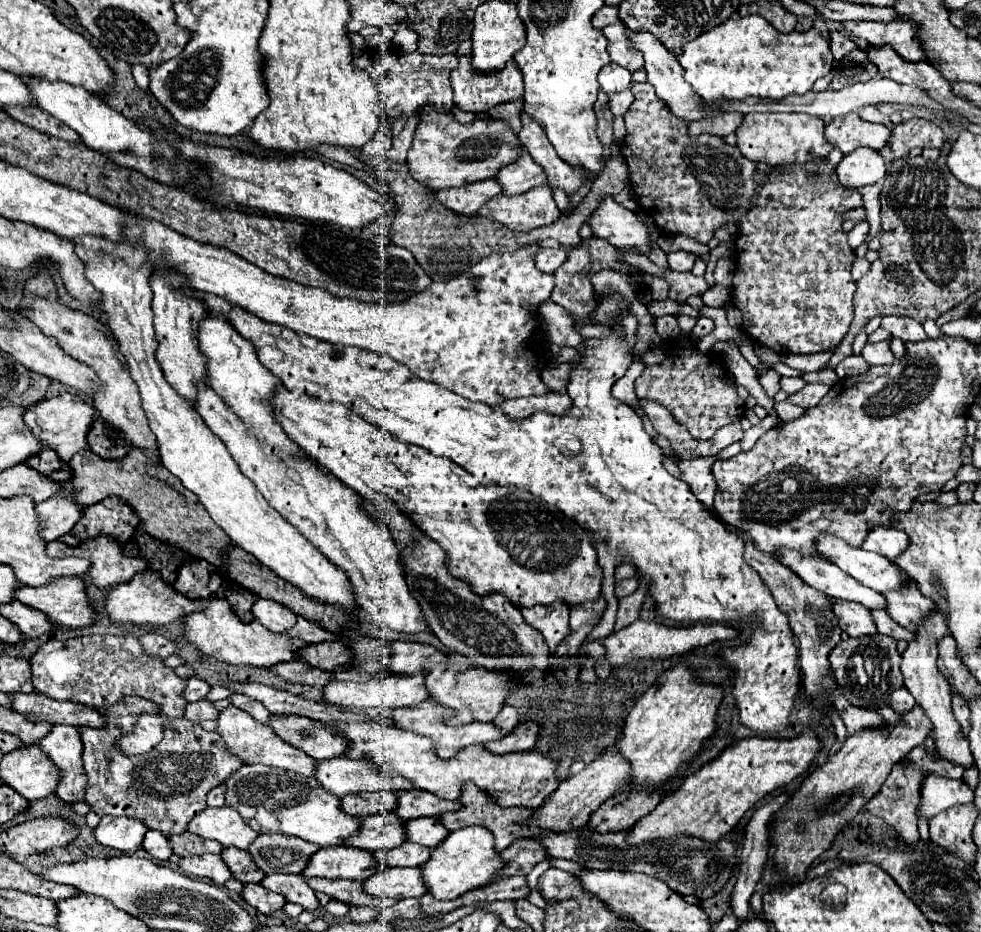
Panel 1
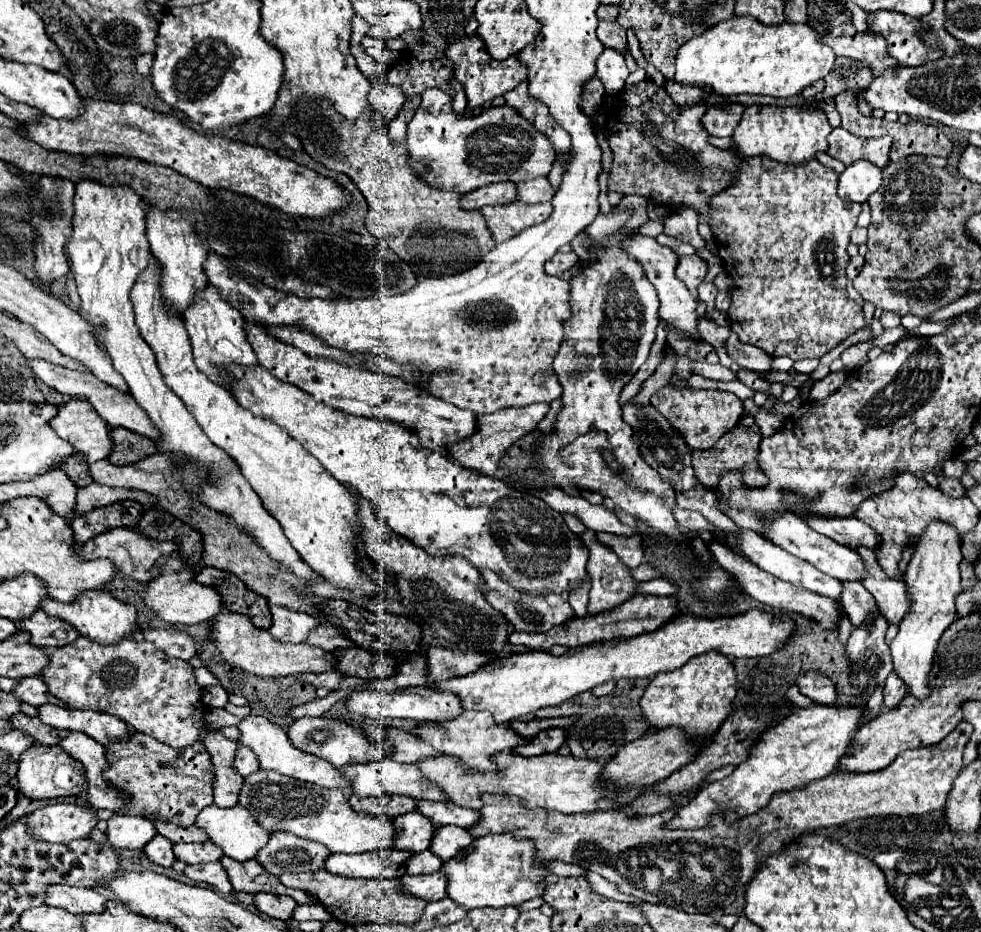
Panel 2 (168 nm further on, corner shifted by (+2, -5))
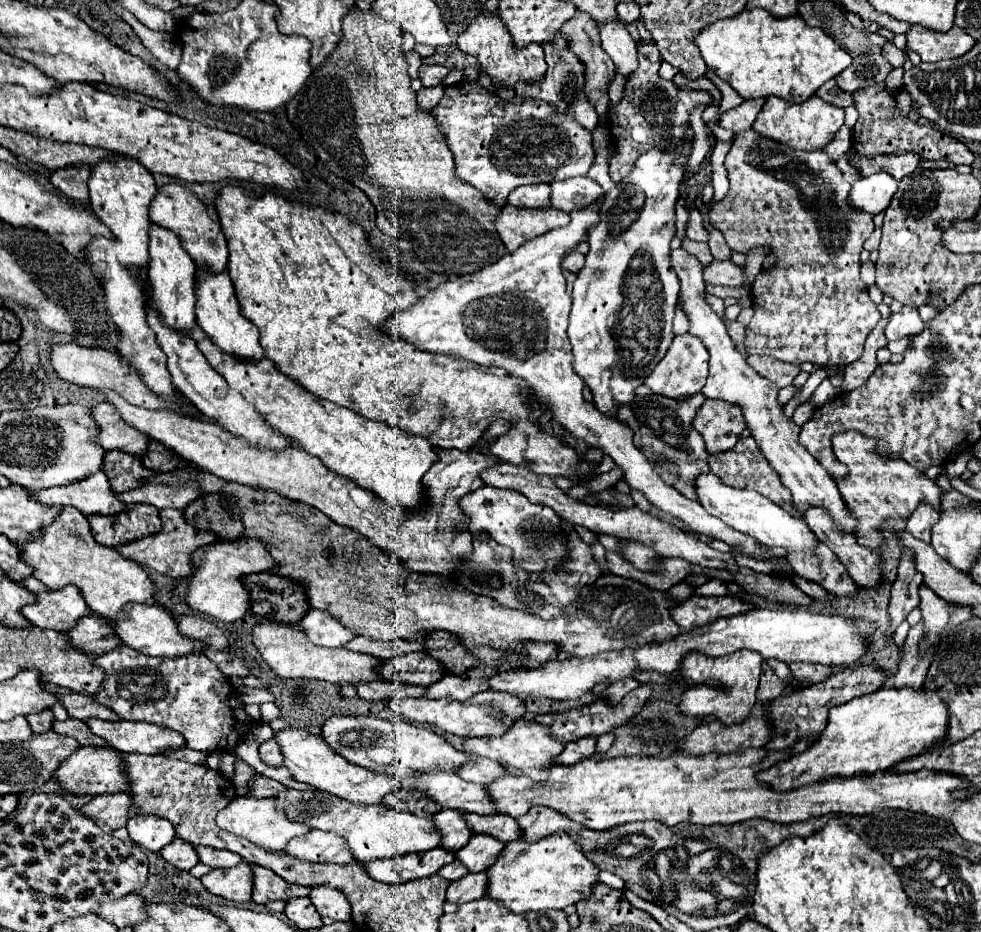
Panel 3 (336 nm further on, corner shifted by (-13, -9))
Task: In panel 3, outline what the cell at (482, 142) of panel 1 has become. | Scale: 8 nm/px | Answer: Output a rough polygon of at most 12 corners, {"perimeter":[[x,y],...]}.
{"perimeter":[[479,81],[433,109],[455,175],[497,205],[587,175],[591,133]]}

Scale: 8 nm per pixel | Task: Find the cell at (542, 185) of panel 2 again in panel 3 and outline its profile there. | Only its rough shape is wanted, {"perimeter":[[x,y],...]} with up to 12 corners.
{"perimeter":[[591,177],[551,183],[553,207],[567,213],[603,197]]}

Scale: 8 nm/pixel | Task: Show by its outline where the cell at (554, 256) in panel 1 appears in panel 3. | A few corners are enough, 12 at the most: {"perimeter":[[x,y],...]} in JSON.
{"perimeter":[[571,251],[563,259],[563,267],[579,273],[585,255]]}

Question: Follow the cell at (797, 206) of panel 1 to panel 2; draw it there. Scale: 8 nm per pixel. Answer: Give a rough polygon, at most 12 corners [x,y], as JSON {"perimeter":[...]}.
{"perimeter":[[744,159],[710,227],[742,343],[794,361],[864,327],[862,205],[818,159]]}

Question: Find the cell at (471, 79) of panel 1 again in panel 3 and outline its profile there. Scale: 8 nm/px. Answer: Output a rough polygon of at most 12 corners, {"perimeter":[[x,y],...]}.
{"perimeter":[[481,13],[459,35],[495,83],[539,81],[543,47],[515,49],[497,13]]}

